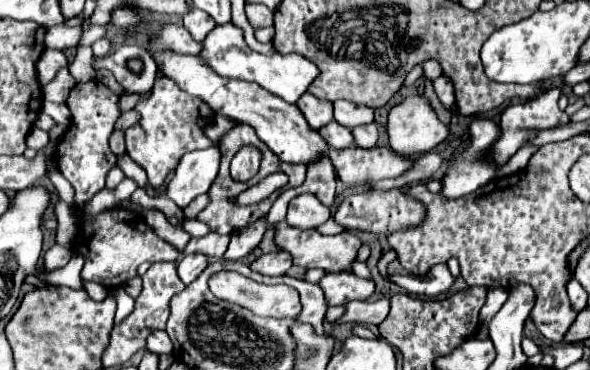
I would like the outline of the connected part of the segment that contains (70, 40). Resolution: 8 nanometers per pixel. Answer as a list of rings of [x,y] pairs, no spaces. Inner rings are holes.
[[[56,25],[46,29],[46,49],[58,49],[66,51],[78,45],[80,39],[80,27],[66,27],[66,25]]]

